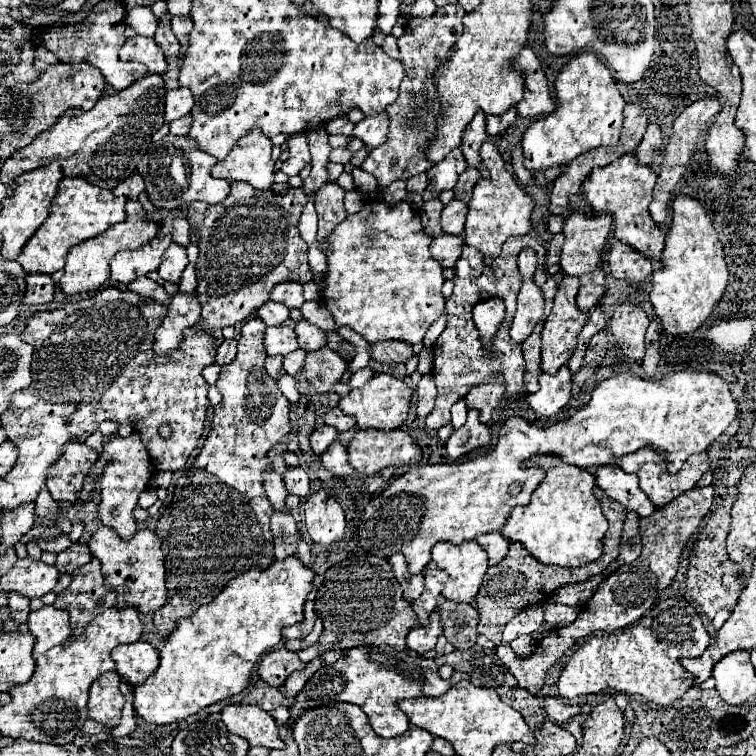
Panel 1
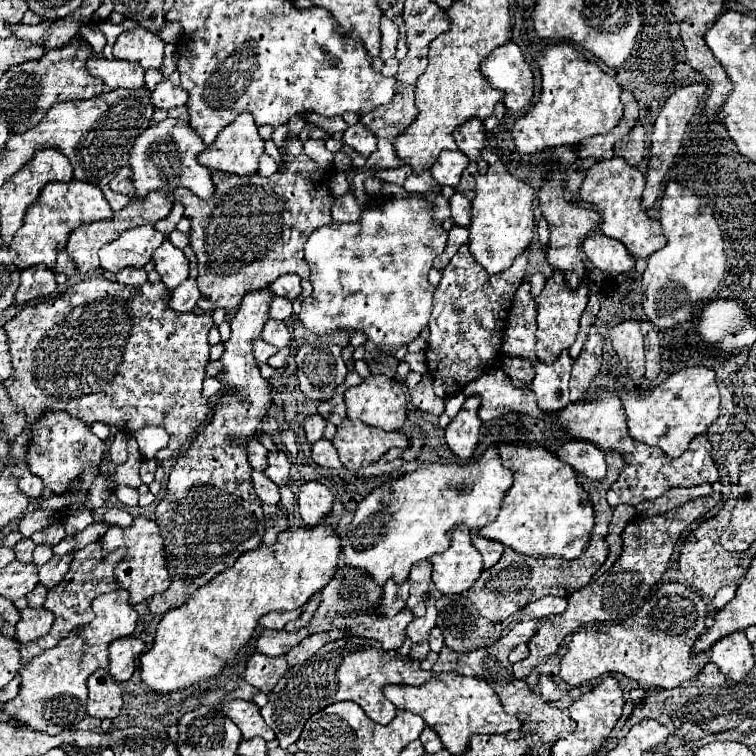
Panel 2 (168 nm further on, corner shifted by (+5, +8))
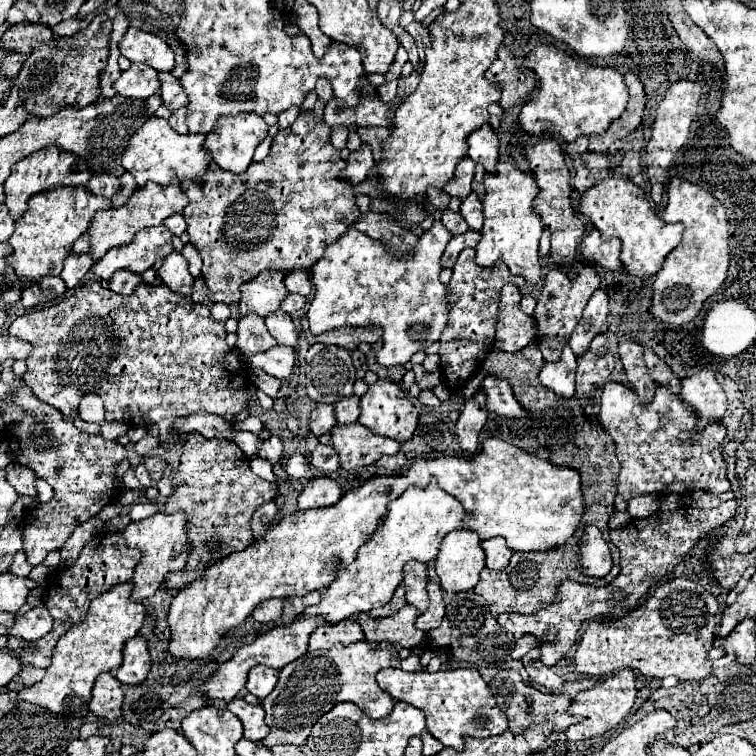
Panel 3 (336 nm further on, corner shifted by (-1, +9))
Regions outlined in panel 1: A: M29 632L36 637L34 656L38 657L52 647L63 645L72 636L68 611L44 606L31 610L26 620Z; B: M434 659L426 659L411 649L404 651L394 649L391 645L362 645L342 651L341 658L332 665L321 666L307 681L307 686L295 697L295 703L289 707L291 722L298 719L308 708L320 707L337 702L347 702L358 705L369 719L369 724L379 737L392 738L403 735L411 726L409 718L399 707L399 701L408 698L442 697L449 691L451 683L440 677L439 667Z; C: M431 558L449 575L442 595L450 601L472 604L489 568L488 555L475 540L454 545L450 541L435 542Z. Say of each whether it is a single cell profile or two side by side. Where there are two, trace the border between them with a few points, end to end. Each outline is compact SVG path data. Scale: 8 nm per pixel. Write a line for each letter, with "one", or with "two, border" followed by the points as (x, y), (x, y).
A: one
B: one
C: one

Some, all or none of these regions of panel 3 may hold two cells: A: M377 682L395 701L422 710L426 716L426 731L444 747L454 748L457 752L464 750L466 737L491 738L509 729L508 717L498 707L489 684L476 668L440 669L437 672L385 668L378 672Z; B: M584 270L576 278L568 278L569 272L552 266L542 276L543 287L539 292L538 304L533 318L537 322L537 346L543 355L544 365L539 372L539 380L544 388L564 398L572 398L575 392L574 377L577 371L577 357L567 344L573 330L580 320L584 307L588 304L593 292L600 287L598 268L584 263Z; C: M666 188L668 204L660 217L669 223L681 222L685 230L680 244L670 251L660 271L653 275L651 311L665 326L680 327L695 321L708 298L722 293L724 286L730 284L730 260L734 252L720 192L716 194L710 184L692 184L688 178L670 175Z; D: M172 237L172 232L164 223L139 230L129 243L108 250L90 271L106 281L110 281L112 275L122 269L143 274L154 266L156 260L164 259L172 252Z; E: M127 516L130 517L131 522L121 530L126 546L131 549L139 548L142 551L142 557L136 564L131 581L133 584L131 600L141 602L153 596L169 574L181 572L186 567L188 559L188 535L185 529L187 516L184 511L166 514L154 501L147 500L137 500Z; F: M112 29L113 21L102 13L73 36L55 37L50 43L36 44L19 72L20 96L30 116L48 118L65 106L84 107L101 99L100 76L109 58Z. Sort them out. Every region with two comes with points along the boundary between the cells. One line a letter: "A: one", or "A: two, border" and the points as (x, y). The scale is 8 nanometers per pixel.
A: one
B: two, border (566, 342), (557, 360), (545, 362)
C: one
D: one
E: two, border (158, 508), (147, 517), (131, 521)
F: one

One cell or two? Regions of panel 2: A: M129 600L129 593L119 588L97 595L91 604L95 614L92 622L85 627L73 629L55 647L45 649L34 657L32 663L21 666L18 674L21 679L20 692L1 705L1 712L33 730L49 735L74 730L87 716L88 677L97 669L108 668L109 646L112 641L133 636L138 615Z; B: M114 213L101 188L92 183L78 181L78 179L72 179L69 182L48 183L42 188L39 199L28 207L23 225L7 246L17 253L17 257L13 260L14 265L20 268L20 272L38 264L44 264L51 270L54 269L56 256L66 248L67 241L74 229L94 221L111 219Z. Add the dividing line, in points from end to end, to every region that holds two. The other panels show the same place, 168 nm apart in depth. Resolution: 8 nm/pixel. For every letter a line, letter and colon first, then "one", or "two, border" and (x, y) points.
A: one
B: one

